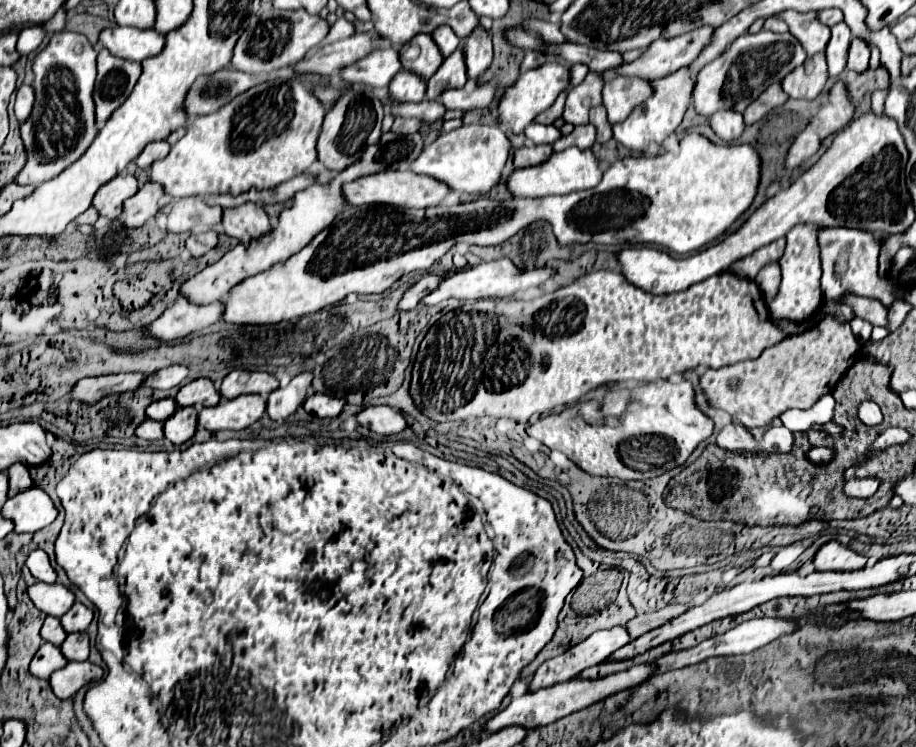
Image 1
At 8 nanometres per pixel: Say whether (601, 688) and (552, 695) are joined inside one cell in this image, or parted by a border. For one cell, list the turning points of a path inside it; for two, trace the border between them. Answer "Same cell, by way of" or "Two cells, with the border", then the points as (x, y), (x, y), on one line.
Same cell, by way of (577, 689)

